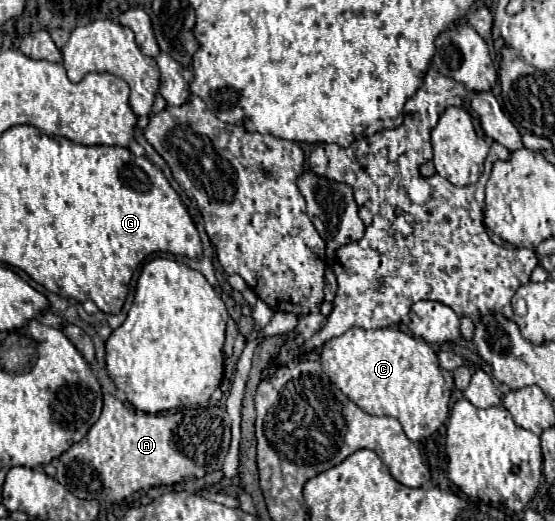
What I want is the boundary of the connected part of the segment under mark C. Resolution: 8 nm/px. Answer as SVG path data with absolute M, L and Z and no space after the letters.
M352 327L340 337L324 343L320 363L330 381L362 411L370 415L396 417L410 441L430 437L450 411L452 373L442 369L432 347L400 329L366 331Z

